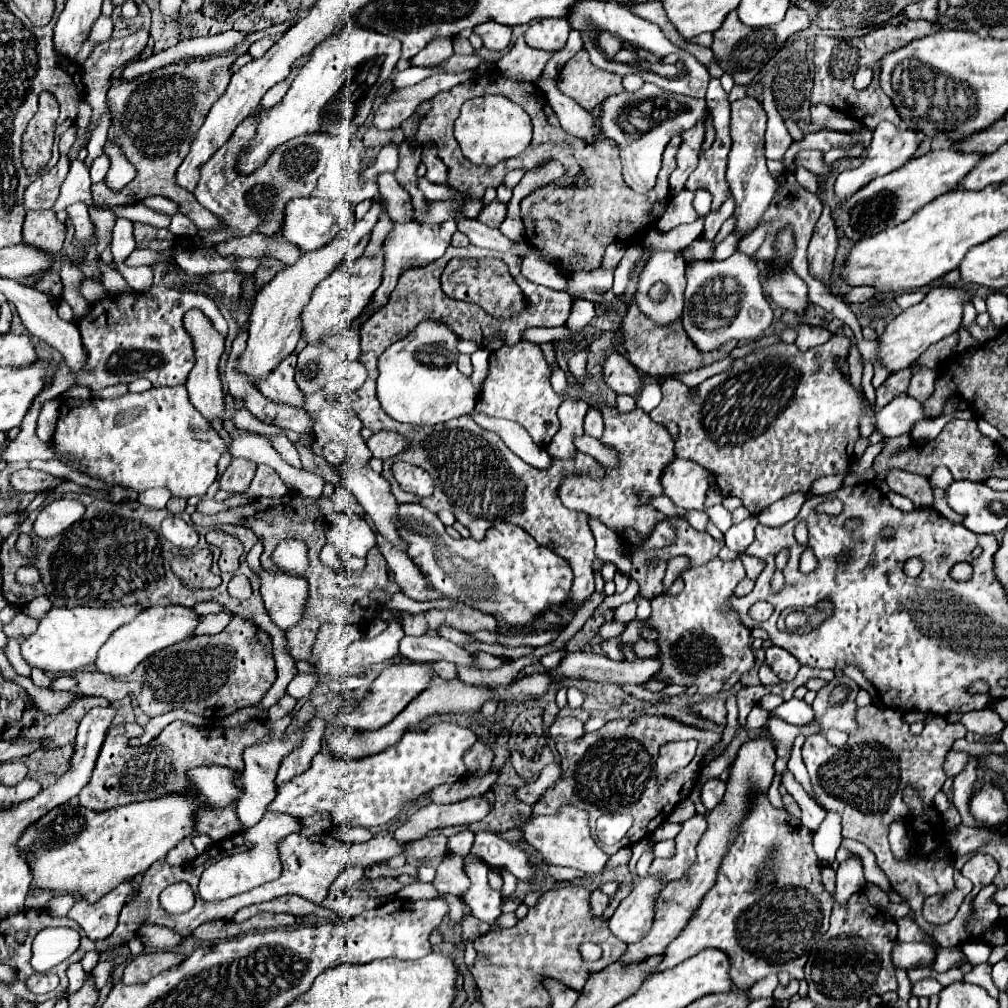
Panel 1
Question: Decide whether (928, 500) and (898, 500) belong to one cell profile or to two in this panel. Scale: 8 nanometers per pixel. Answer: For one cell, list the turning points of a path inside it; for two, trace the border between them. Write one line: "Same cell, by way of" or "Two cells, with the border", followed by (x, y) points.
Two cells, with the border (891, 491), (910, 498), (914, 503), (915, 509)

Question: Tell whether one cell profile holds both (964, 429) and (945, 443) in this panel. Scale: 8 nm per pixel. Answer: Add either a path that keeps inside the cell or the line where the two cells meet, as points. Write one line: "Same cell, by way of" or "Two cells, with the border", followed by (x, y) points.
Same cell, by way of (962, 441)

